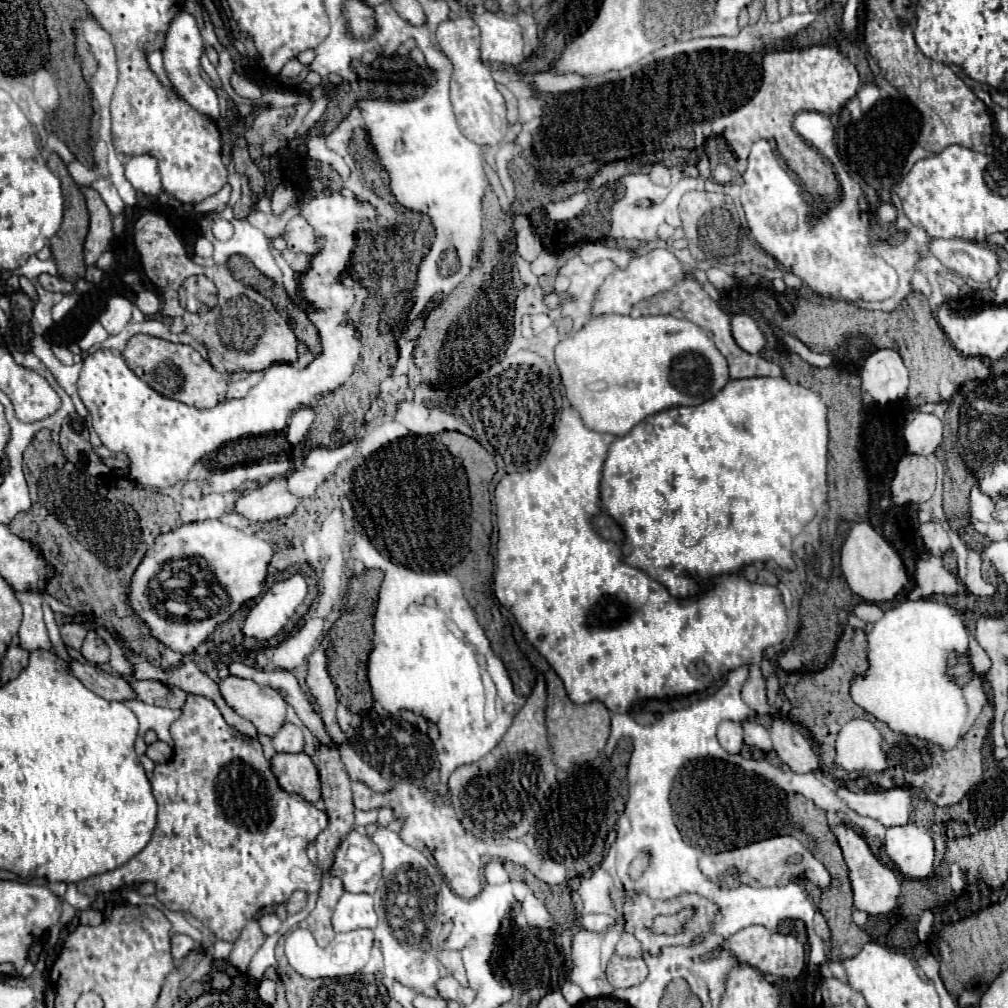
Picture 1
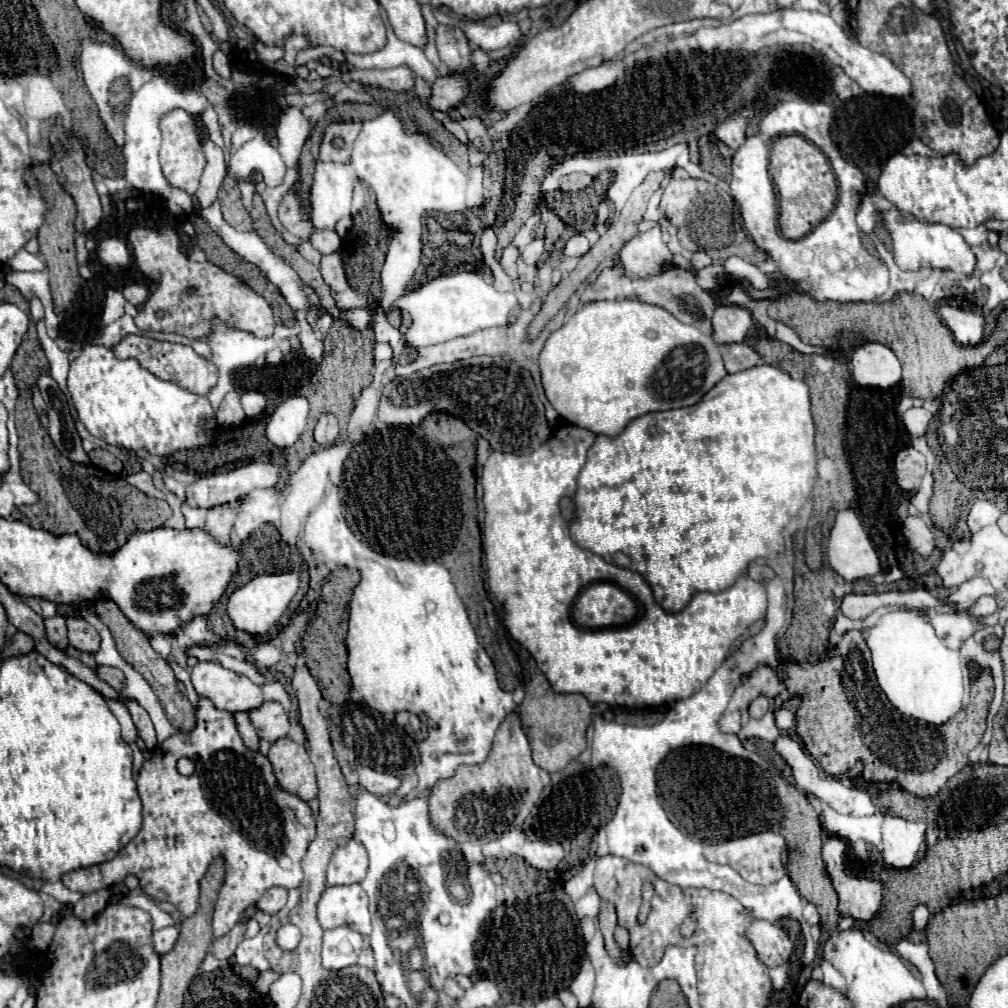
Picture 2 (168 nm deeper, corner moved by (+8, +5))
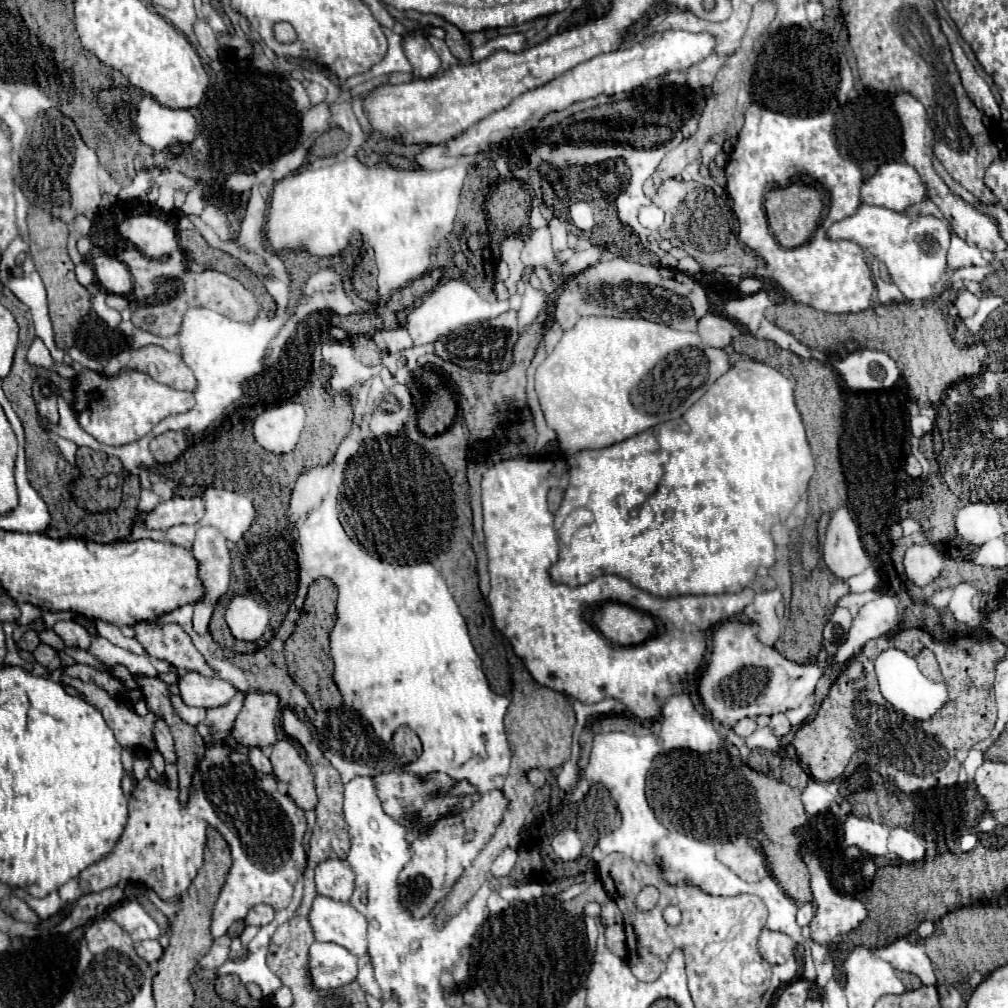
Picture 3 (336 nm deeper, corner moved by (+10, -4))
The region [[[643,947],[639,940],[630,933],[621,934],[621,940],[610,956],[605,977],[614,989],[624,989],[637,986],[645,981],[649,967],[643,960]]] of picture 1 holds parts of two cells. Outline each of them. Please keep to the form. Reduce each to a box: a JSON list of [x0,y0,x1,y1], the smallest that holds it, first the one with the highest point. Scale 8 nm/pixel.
[[614,932,643,958],[605,954,649,989]]

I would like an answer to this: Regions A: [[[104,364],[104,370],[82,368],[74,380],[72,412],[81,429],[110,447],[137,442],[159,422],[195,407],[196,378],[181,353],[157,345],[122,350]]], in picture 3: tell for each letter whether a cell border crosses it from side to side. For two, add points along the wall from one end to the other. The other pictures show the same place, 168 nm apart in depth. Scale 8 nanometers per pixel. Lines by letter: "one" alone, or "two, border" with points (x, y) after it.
A: two, border (101, 372), (106, 375), (112, 375), (124, 367), (139, 369), (161, 383), (193, 393)

